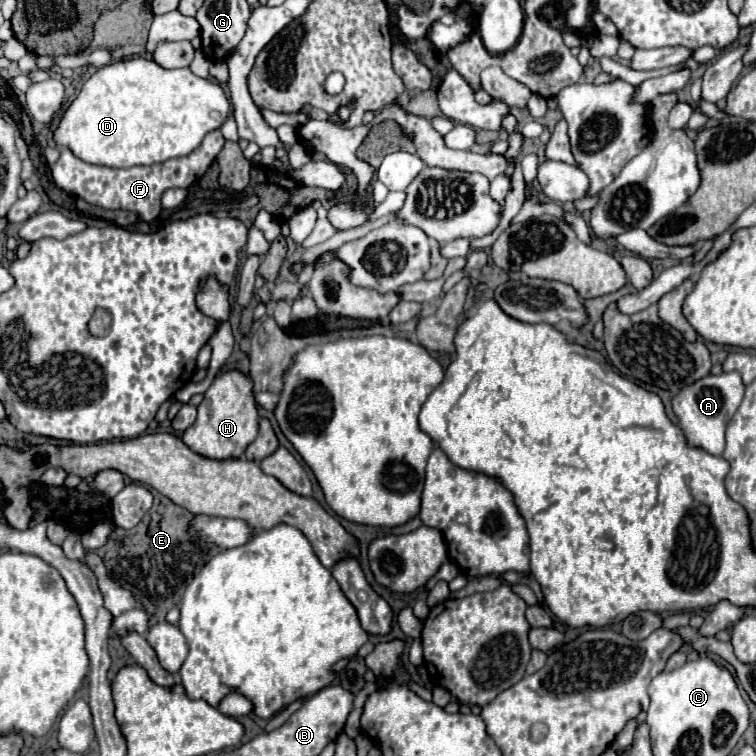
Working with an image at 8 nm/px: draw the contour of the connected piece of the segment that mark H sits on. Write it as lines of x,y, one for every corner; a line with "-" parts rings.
232,370
214,378
210,388
204,392
204,400
198,406
196,422
184,430
182,442
200,456
212,460
240,458
248,444
254,442
258,434
258,410
252,394
252,382
248,376

